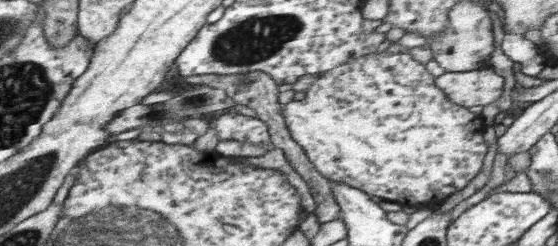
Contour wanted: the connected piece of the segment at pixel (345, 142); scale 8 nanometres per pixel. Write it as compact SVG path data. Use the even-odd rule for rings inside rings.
M408 49L360 55L348 63L319 74L319 78L307 89L302 100L291 100L281 105L281 114L284 116L292 139L303 147L308 159L329 183L345 183L365 191L368 195L394 201L408 209L427 206L435 208L439 206L438 202L450 199L450 195L462 195L462 191L466 191L466 187L470 187L470 183L474 183L474 179L478 179L482 171L486 171L486 159L490 159L490 139L486 139L488 125L485 116L474 114L474 111L470 111L470 107L462 107L450 100L444 90L438 86L436 79L437 76L428 70L426 63L422 63L422 59L414 59L414 55L411 55Z

